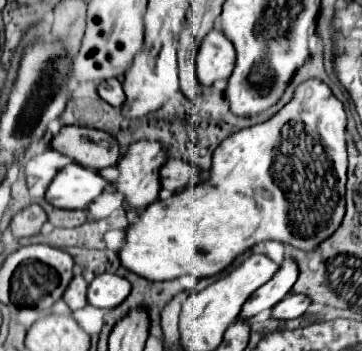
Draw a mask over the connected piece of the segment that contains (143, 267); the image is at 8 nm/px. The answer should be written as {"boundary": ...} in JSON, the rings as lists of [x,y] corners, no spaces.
{"boundary":[[[321,80],[303,82],[295,88],[293,100],[271,120],[239,130],[217,146],[213,152],[217,170],[213,170],[207,182],[189,186],[141,210],[139,222],[127,228],[127,244],[119,252],[121,264],[147,280],[175,280],[185,274],[209,278],[229,268],[237,256],[265,240],[279,240],[299,250],[315,250],[325,238],[333,236],[345,216],[345,126],[343,104],[331,94],[329,86]]]}

